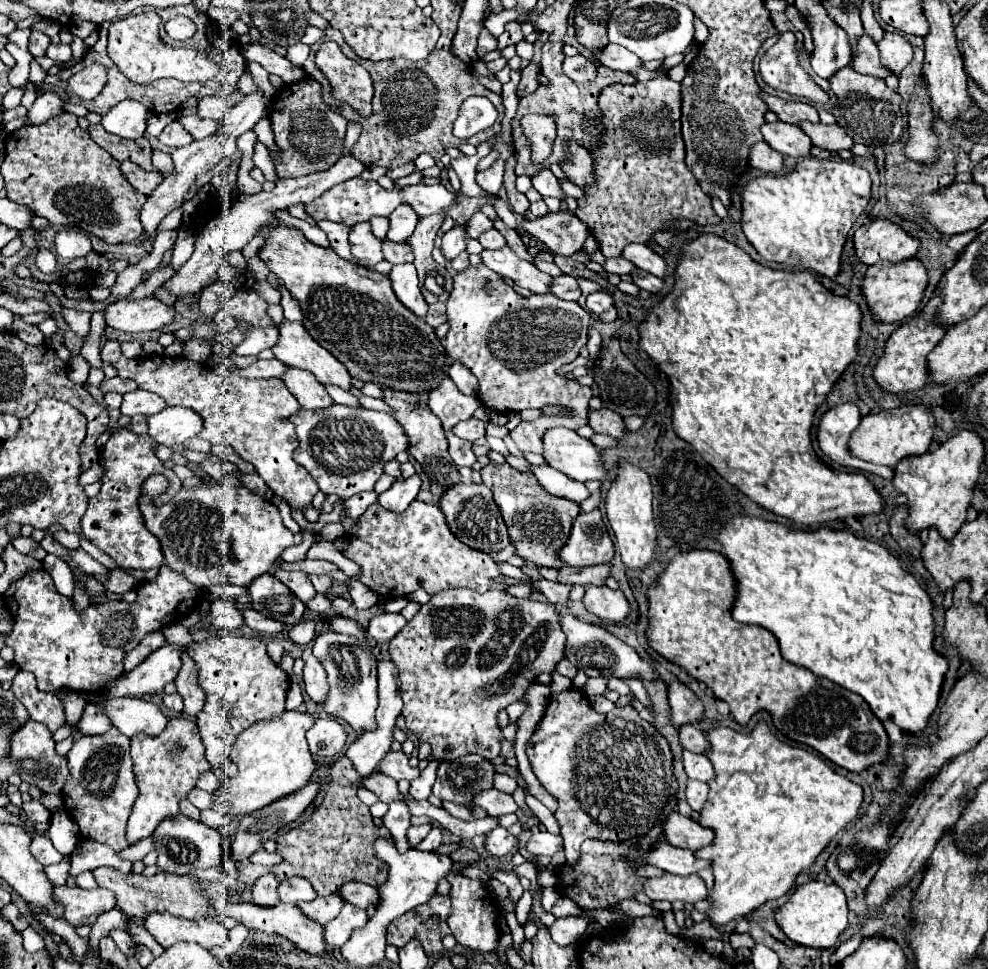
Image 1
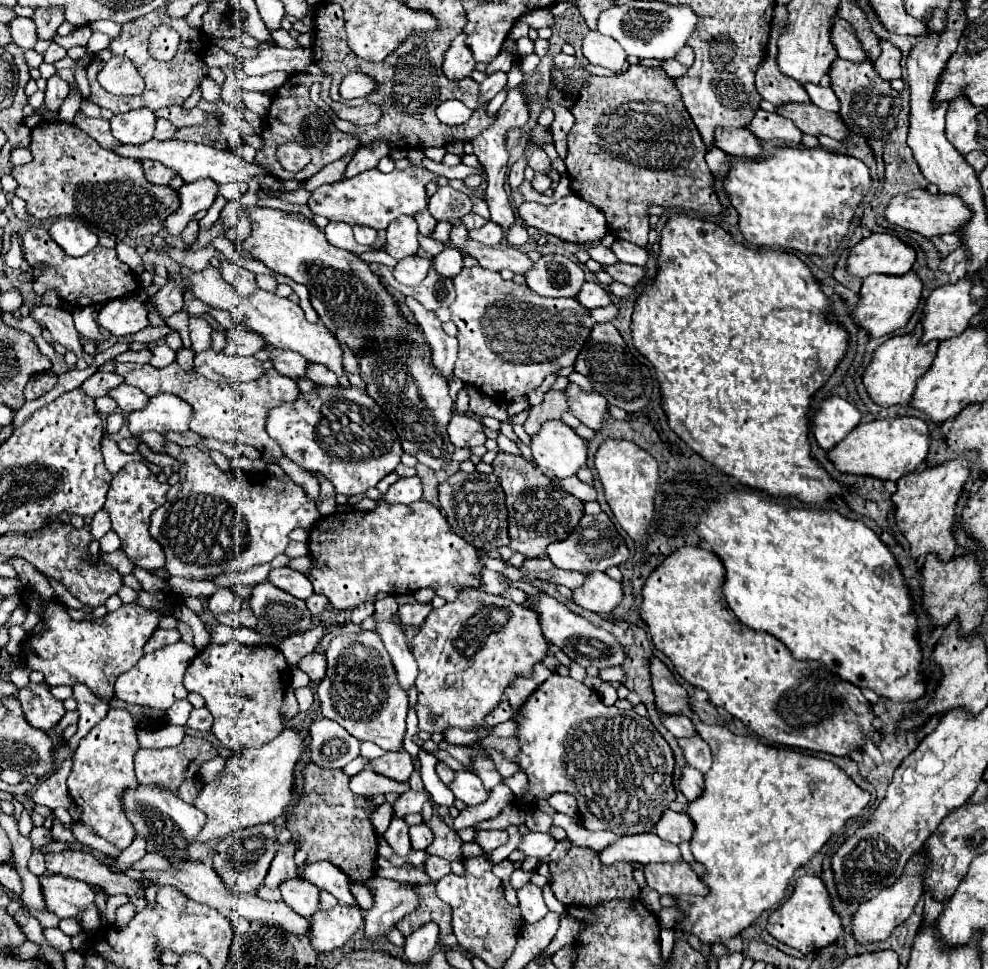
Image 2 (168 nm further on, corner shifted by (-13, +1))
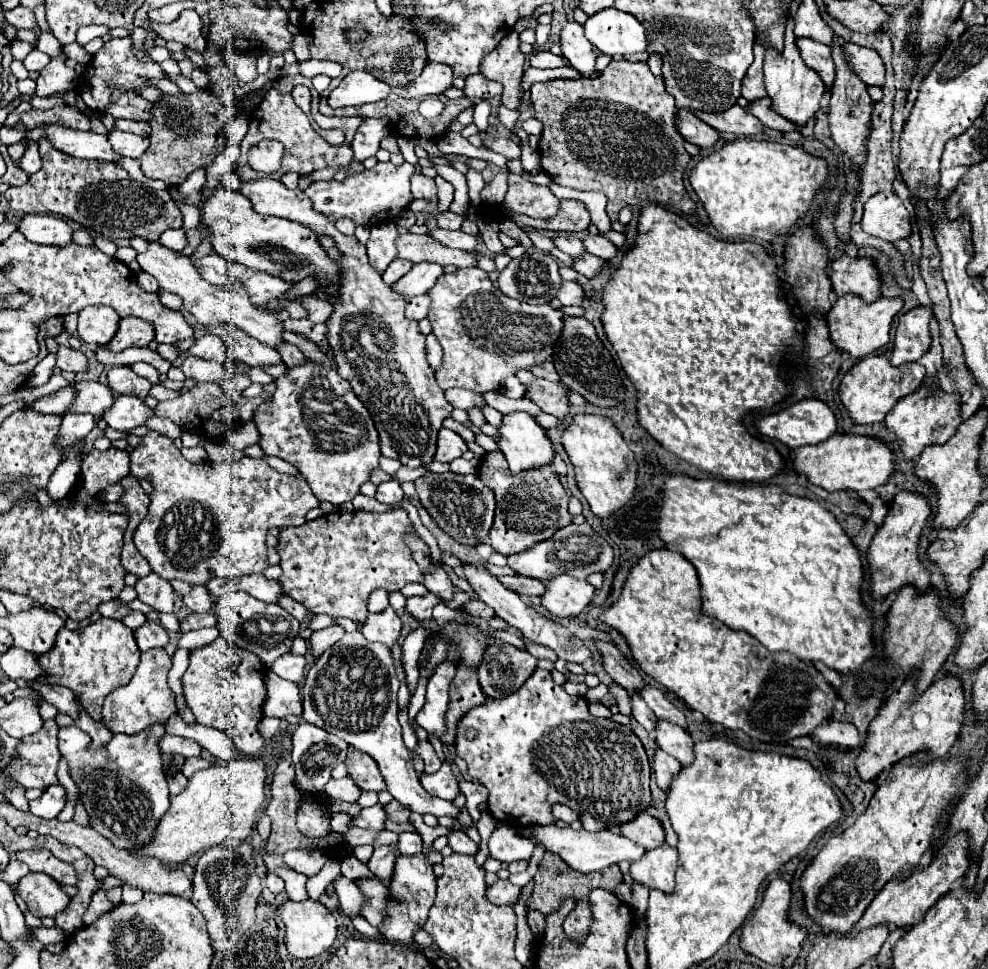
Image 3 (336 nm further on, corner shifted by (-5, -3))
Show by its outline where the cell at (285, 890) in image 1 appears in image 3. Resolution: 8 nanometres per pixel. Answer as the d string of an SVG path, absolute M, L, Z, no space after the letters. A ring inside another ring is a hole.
M266 874L266 888L270 890L270 892L274 892L274 894L282 894L284 892L284 880L280 878L280 876L276 876L276 874Z

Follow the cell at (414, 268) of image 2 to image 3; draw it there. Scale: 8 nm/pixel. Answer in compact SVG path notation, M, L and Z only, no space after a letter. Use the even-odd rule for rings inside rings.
M396 258L396 260L392 260L392 262L388 264L386 272L382 274L382 280L384 280L384 282L390 286L390 284L394 284L396 280L400 280L400 278L402 278L406 272L410 272L410 268L412 268L412 262Z

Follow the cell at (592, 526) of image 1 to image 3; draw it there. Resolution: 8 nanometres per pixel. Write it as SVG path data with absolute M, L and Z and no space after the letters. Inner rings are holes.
M584 522L580 526L570 524L566 528L560 528L554 536L550 536L550 540L542 540L542 542L534 544L532 548L528 548L526 552L508 556L508 566L518 576L528 576L528 578L548 582L548 580L552 580L554 576L560 576L560 574L568 574L568 576L574 576L574 578L588 578L592 572L608 570L612 566L612 558L614 558L614 552L606 544L606 540L602 536L598 536Z

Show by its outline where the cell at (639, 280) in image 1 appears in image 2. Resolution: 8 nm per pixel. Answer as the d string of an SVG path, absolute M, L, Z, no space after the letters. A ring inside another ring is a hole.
M612 264L612 266L604 266L604 270L616 280L622 282L626 286L638 286L646 280L646 270L634 264Z

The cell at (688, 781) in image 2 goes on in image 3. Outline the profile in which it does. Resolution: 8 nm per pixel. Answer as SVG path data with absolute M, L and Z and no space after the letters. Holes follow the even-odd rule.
M656 748L654 760L652 760L652 772L656 776L656 782L658 782L660 790L668 790L670 788L672 778L680 772L678 768L682 768L678 760L674 760L672 756L668 756L666 752L662 752L660 748Z

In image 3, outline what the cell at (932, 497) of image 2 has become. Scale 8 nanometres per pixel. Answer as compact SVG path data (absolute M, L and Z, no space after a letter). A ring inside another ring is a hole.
M898 492L894 502L890 504L890 510L884 518L884 524L878 528L870 548L868 548L868 566L870 566L870 586L868 592L874 600L886 598L888 594L896 592L902 586L914 586L918 594L924 594L930 586L930 574L926 572L924 564L918 560L916 556L916 548L918 548L918 540L920 540L920 532L926 526L926 522L930 520L930 502L920 496L920 494L912 494L912 492Z

